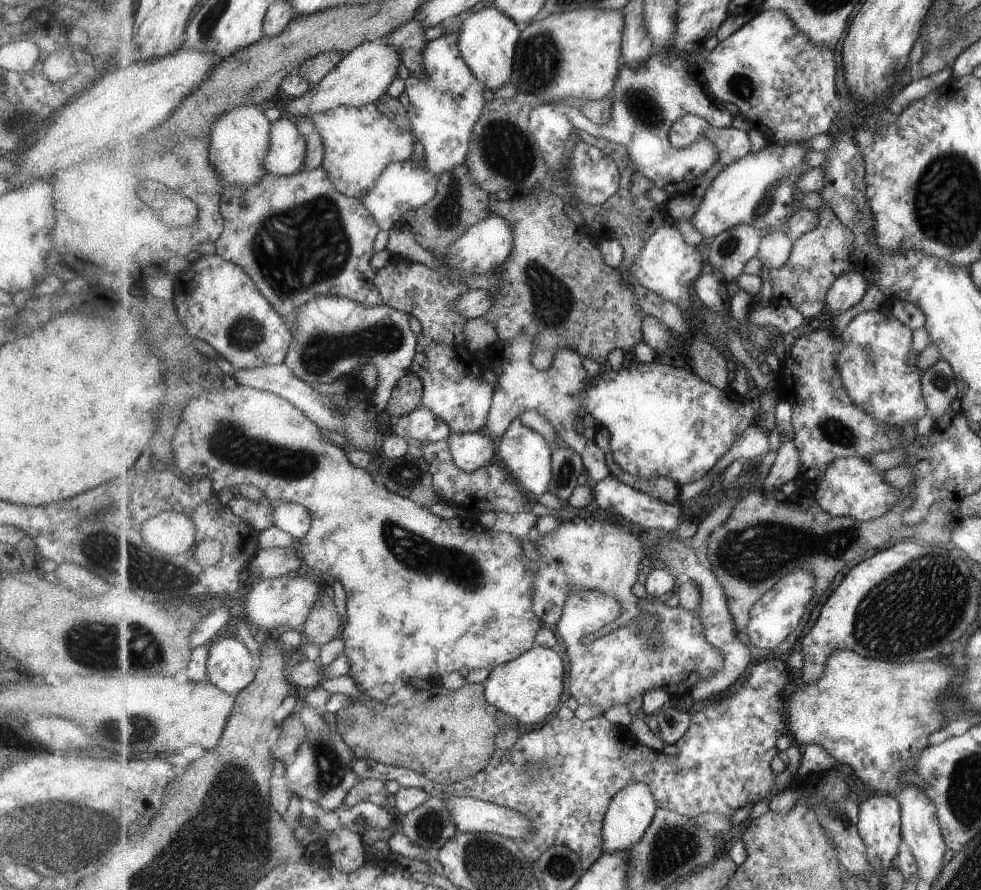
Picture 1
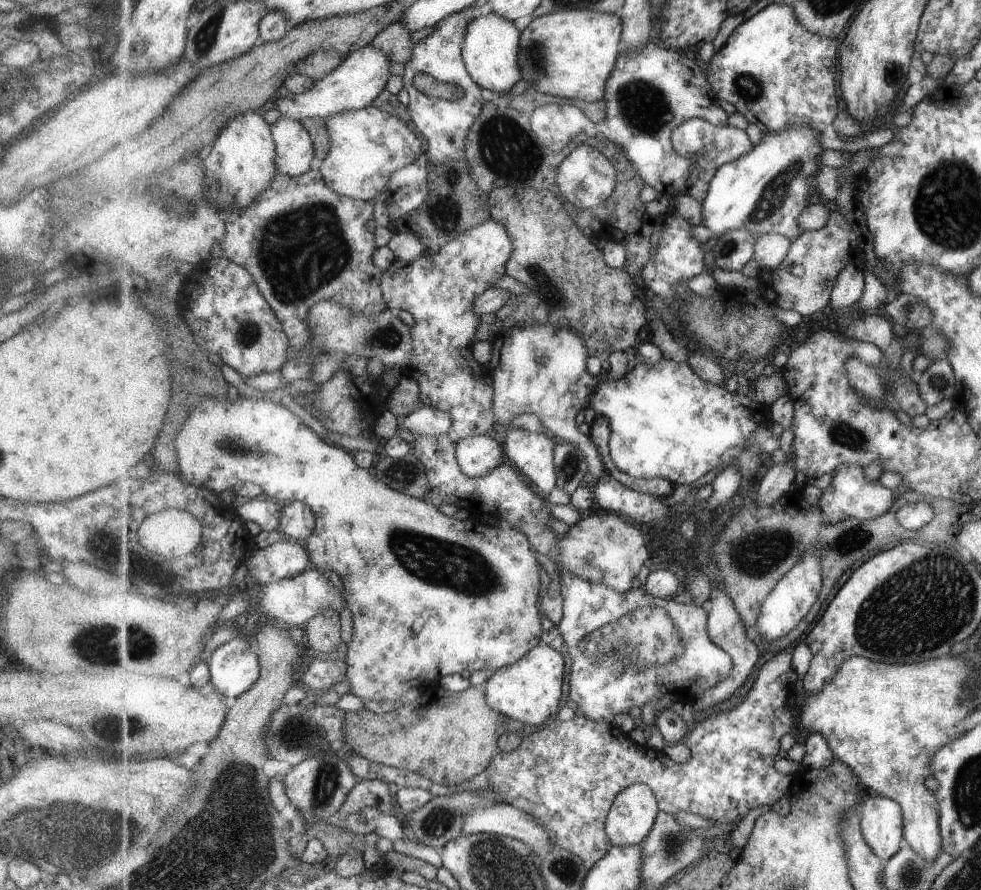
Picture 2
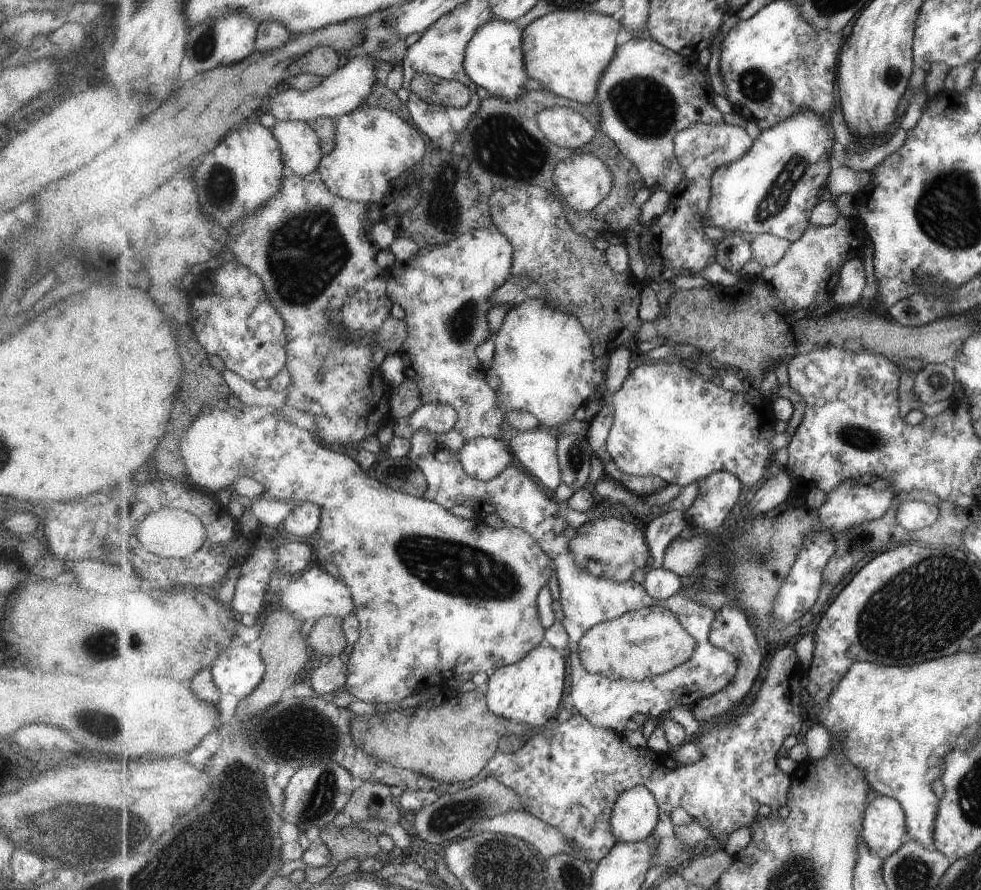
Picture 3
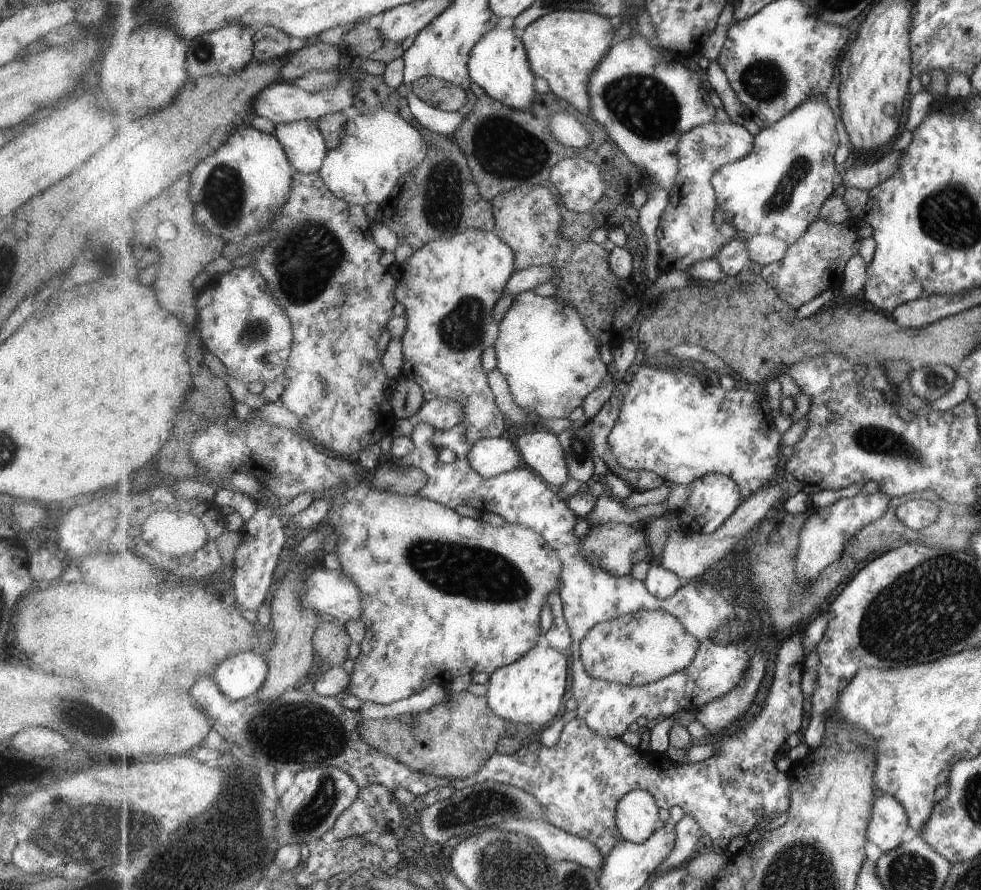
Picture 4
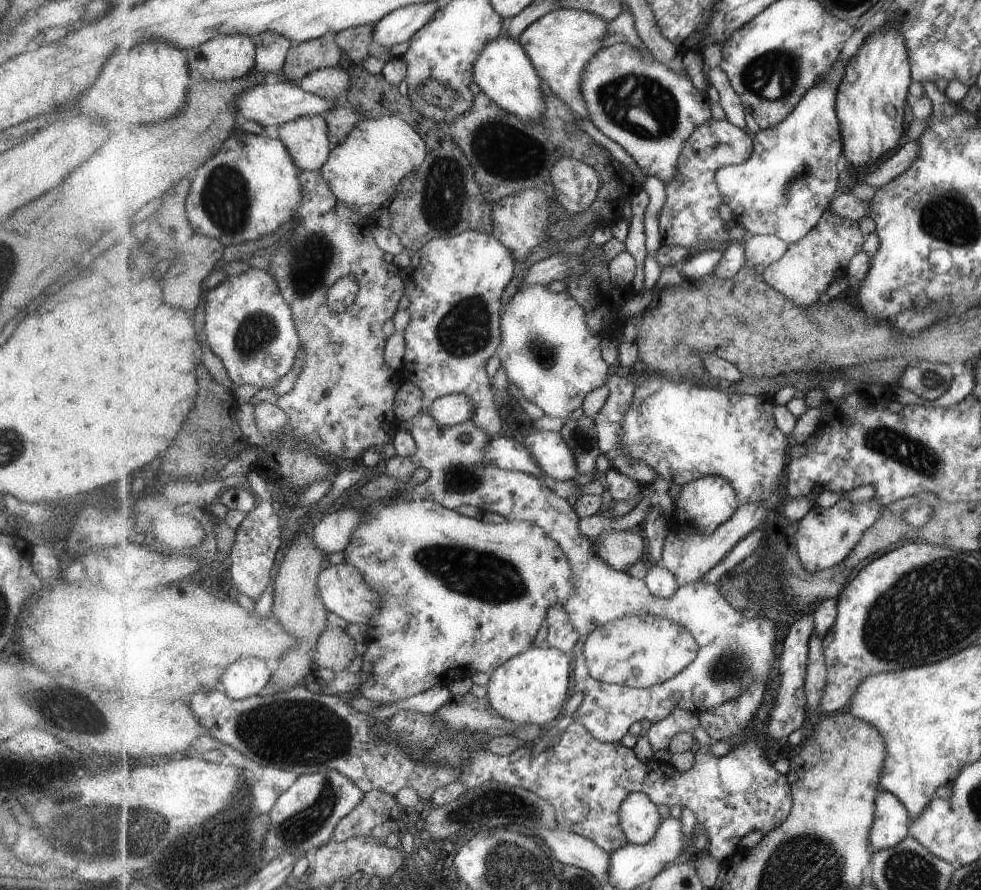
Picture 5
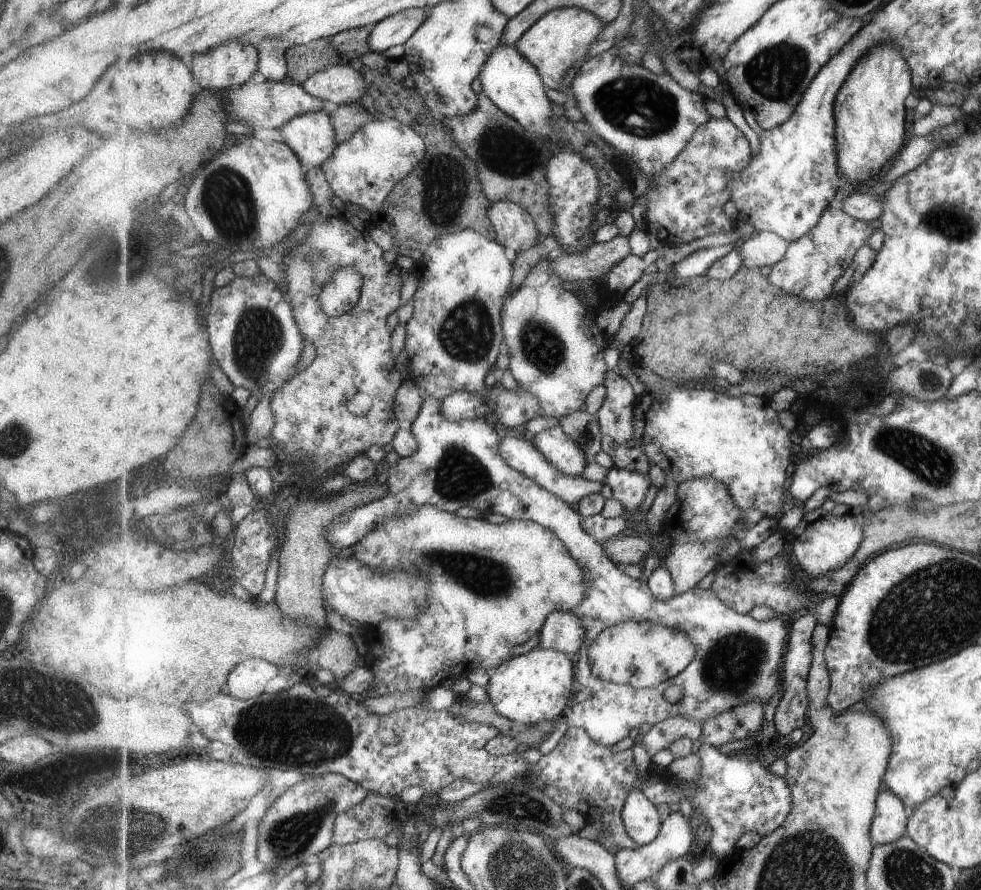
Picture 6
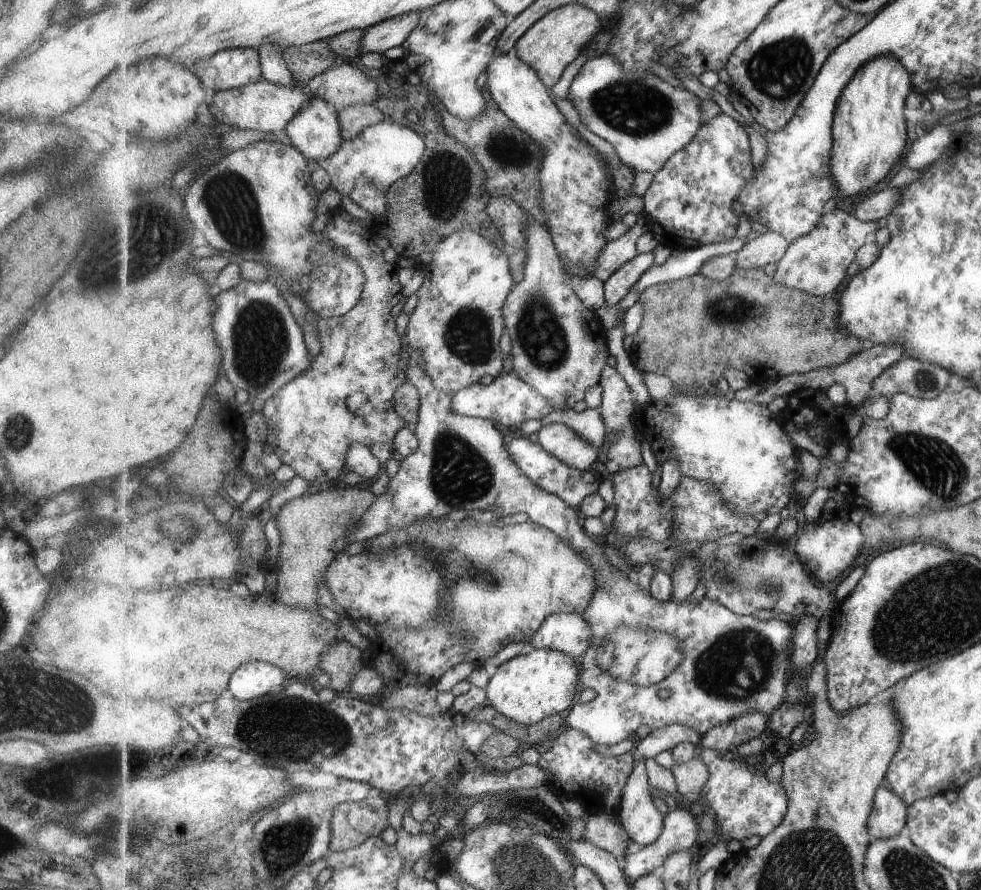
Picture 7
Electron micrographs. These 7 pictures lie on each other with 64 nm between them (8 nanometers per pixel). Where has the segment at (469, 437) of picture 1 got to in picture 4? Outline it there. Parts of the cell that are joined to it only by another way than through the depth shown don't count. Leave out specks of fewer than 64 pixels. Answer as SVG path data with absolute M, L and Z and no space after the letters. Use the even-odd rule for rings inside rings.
M483 438L473 443L469 452L469 464L483 478L495 478L499 474L525 467L516 444L507 438Z

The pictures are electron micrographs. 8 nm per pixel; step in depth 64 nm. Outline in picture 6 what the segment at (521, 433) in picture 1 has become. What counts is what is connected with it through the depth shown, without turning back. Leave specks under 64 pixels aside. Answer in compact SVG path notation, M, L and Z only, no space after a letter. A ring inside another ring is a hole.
M562 425L543 430L531 438L533 444L560 471L566 475L579 476L585 472L589 458L579 442L574 441Z

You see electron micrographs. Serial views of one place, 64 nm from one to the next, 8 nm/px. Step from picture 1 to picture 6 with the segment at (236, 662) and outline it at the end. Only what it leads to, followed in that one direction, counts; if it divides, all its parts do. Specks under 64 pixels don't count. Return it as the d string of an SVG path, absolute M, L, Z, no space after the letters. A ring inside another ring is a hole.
M247 659L229 673L226 692L238 699L254 699L265 692L276 673L276 666L269 661Z

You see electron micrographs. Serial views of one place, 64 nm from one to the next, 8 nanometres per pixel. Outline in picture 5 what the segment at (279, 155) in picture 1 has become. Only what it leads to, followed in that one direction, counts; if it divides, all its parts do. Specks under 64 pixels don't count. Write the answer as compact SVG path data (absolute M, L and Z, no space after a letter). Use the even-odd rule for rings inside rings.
M323 116L299 118L279 127L278 133L302 171L322 169L334 150Z

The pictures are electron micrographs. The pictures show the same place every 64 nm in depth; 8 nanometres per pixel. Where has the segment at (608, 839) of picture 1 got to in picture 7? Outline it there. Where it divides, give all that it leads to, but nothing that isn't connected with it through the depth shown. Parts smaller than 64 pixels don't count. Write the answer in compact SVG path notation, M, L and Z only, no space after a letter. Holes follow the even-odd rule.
M643 758L635 762L633 774L624 788L619 812L620 822L638 848L657 842L664 830L663 814L651 800L652 787L644 763Z

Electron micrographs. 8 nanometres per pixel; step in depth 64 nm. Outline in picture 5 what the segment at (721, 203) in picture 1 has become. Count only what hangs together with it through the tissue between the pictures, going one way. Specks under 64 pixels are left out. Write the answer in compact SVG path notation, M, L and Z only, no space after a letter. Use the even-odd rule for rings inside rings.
M843 60L838 62L833 66L832 73L825 78L825 82L813 86L784 122L779 122L774 128L762 129L756 134L753 154L747 162L723 166L717 170L716 182L723 194L724 203L731 208L734 222L744 230L753 235L775 235L789 245L794 244L805 238L817 226L833 198L839 195L841 174L837 162L841 154L844 154L844 139L836 112L836 94L845 67L847 64L843 64Z

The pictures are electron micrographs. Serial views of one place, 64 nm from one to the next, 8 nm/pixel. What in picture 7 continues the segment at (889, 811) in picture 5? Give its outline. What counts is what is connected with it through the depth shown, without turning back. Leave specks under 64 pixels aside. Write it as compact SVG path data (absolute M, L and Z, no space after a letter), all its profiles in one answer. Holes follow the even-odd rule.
M882 785L876 794L872 817L869 818L869 831L872 838L885 840L904 833L909 811L908 804L892 792L890 785Z

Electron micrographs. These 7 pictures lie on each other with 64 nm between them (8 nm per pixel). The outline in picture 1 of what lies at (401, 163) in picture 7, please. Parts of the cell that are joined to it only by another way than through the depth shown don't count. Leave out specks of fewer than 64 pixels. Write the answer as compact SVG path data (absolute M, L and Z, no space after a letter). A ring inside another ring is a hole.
M375 103L360 108L337 106L321 114L307 114L305 118L315 124L323 138L325 158L322 167L329 172L333 187L346 196L363 199L391 162L408 162L413 158L415 136L411 131L401 130L391 118L380 112Z

